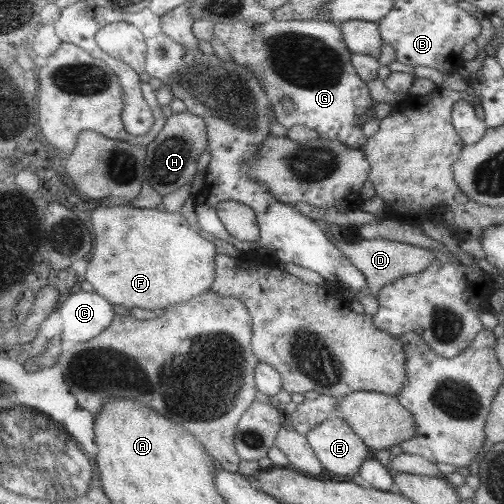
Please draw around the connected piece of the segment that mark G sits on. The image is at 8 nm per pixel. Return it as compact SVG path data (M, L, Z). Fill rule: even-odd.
M270 20L262 25L252 25L250 21L236 23L216 23L214 37L223 42L230 52L232 62L236 66L247 68L264 88L268 102L273 108L275 119L287 129L296 125L304 125L310 130L316 130L319 138L343 142L346 146L363 148L367 137L358 124L359 118L367 112L373 101L368 86L352 65L352 53L344 41L340 25L324 20L292 20L282 22ZM290 98L294 110L285 109L282 99Z

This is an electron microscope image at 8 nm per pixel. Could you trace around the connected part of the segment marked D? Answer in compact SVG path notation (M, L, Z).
M362 239L356 242L337 241L336 248L350 259L350 262L366 277L367 288L370 294L378 300L380 290L387 284L406 275L422 272L437 257L432 249L406 244L405 242L394 242L393 240L368 240Z

